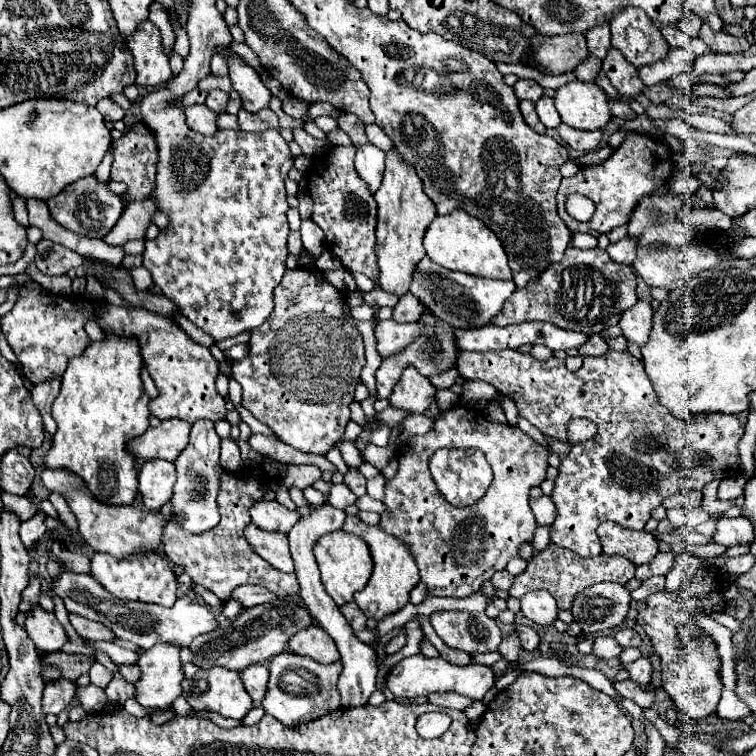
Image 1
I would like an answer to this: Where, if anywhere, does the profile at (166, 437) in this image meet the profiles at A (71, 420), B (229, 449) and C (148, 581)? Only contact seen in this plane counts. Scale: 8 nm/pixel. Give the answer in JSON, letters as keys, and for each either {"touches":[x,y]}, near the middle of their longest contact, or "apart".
{"A":{"touches":[129,441]},"B":"apart","C":"apart"}

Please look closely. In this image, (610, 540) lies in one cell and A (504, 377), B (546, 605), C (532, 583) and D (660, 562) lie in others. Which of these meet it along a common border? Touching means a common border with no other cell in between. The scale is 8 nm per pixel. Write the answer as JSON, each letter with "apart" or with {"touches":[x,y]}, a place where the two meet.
{"A":{"touches":[614,522]},"B":"apart","C":{"touches":[620,555]},"D":{"touches":[650,559]}}

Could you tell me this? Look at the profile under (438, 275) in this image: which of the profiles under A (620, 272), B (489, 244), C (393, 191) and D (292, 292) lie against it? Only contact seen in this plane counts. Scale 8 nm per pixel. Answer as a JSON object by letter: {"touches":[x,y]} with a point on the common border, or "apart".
{"A":{"touches":[502,305]},"B":{"touches":[465,272]},"C":{"touches":[414,270]},"D":"apart"}

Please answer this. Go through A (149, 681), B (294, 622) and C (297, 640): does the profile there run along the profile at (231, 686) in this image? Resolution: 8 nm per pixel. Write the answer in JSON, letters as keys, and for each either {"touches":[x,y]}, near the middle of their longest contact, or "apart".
{"A":{"touches":[181,685]},"B":{"touches":[221,667]},"C":"apart"}

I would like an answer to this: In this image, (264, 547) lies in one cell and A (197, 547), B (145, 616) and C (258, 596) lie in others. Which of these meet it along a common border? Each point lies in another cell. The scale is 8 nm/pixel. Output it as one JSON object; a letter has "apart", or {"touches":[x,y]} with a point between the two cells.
{"A":{"touches":[261,556]},"B":"apart","C":"apart"}

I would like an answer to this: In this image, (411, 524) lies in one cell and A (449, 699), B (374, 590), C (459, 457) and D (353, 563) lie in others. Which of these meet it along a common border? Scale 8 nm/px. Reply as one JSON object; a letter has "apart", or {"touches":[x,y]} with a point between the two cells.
{"A":"apart","B":{"touches":[406,544]},"C":{"touches":[441,492]},"D":"apart"}

